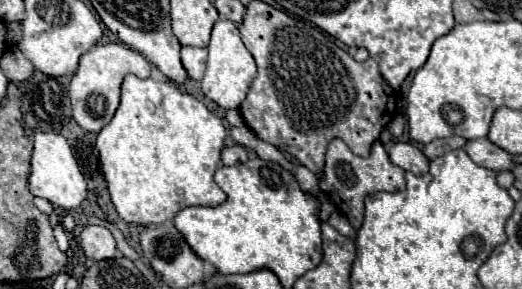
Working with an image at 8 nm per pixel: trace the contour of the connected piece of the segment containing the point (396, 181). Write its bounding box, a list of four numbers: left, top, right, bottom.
[320,138,406,230]

